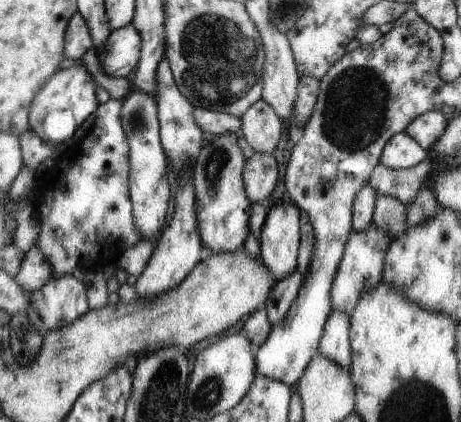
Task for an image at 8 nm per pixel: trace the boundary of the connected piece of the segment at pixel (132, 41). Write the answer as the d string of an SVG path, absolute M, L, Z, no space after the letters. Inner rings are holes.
M132 23L110 31L100 50L95 50L104 74L126 77L139 59L141 38Z

